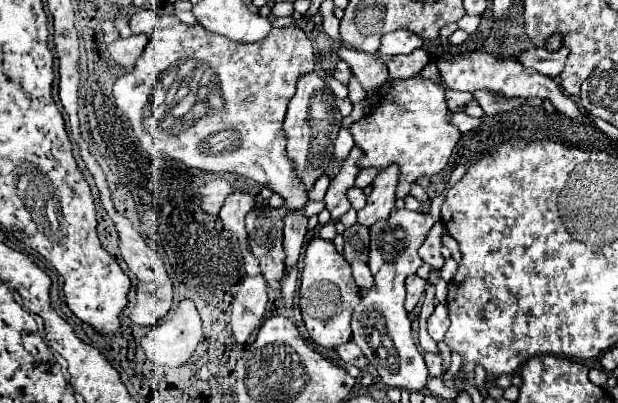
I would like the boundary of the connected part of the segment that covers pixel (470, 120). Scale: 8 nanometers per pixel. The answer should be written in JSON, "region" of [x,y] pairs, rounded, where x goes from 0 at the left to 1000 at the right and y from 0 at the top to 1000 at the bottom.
{"region":[[[736,280],[733,285],[733,310],[746,325],[746,330],[759,330],[759,325],[772,325],[778,315],[782,295],[769,295],[769,290],[759,290],[759,285],[749,285],[749,280]]]}

